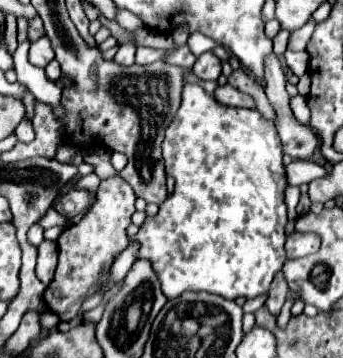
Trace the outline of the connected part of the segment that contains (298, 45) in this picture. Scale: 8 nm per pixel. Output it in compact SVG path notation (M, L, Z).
M309 21L301 29L293 31L291 39L289 39L289 49L291 51L305 51L307 43L309 43L309 39L313 35L313 29L315 29L315 21Z

